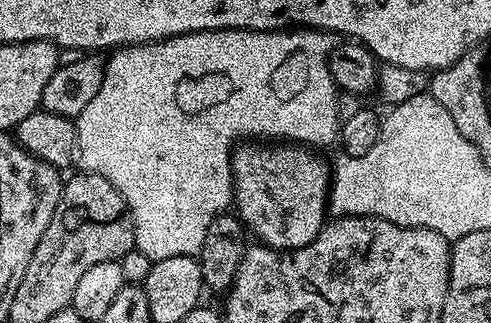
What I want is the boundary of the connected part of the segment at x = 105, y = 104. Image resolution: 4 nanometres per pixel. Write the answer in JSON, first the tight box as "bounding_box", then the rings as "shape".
{"bounding_box":[76,29,340,261],"shape":[[[220,29],[219,31],[197,31],[196,33],[184,33],[177,35],[171,39],[158,39],[155,43],[140,43],[133,47],[124,47],[113,52],[114,55],[104,63],[102,72],[102,84],[100,85],[100,93],[96,93],[96,97],[92,97],[92,101],[88,101],[88,106],[84,109],[84,113],[80,113],[76,120],[78,129],[78,153],[76,163],[83,172],[99,175],[104,177],[104,181],[108,181],[120,193],[120,197],[124,197],[126,208],[130,210],[130,216],[134,222],[134,246],[140,253],[144,253],[144,257],[148,257],[151,261],[163,259],[164,257],[188,257],[189,255],[197,256],[200,249],[204,245],[204,233],[208,233],[208,225],[212,225],[212,221],[218,215],[227,214],[231,210],[234,201],[234,174],[230,168],[230,160],[234,153],[234,148],[239,141],[285,141],[290,145],[305,145],[311,149],[323,149],[330,142],[337,140],[340,135],[340,114],[338,115],[338,98],[339,92],[336,90],[330,70],[326,67],[326,58],[332,53],[332,49],[336,45],[336,39],[331,32],[319,31],[317,29],[294,29],[294,37],[300,37],[300,41],[280,41],[280,65],[278,65],[278,31],[244,31],[242,29]]]}

